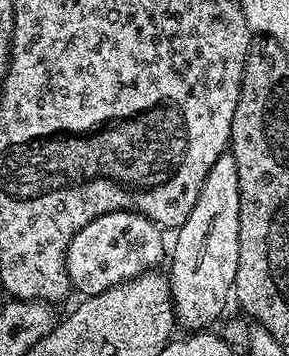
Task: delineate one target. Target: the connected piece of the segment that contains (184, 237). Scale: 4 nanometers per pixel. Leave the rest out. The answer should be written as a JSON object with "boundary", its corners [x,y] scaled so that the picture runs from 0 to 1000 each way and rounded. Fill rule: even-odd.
{"boundary":[[[782,424],[716,480],[716,503],[689,537],[689,559],[675,581],[661,581],[661,604],[609,646],[612,680],[592,688],[592,730],[581,736],[578,775],[592,829],[599,831],[599,874],[616,904],[644,913],[654,930],[709,930],[723,913],[779,868],[779,854],[799,846],[813,772],[827,750],[827,492],[813,480],[806,433]]]}

